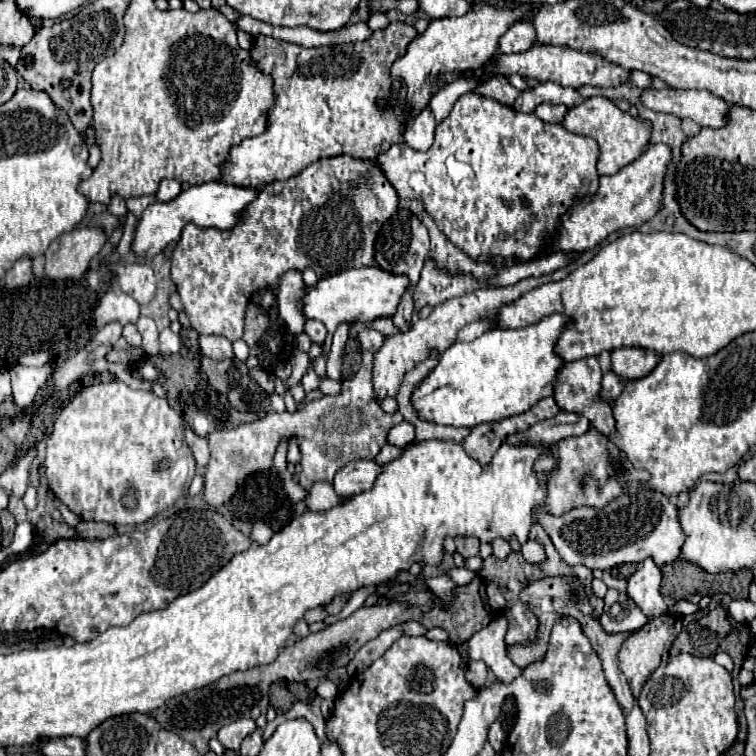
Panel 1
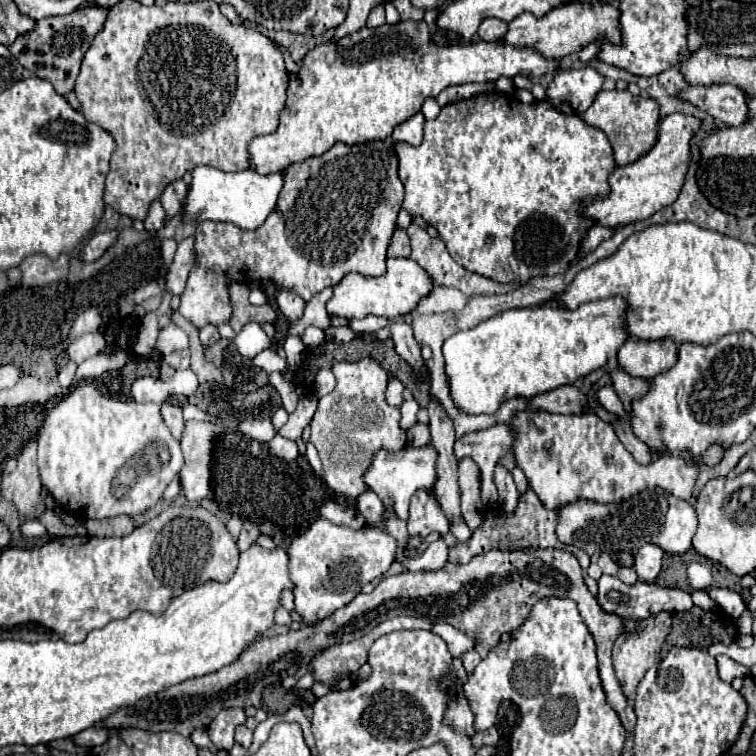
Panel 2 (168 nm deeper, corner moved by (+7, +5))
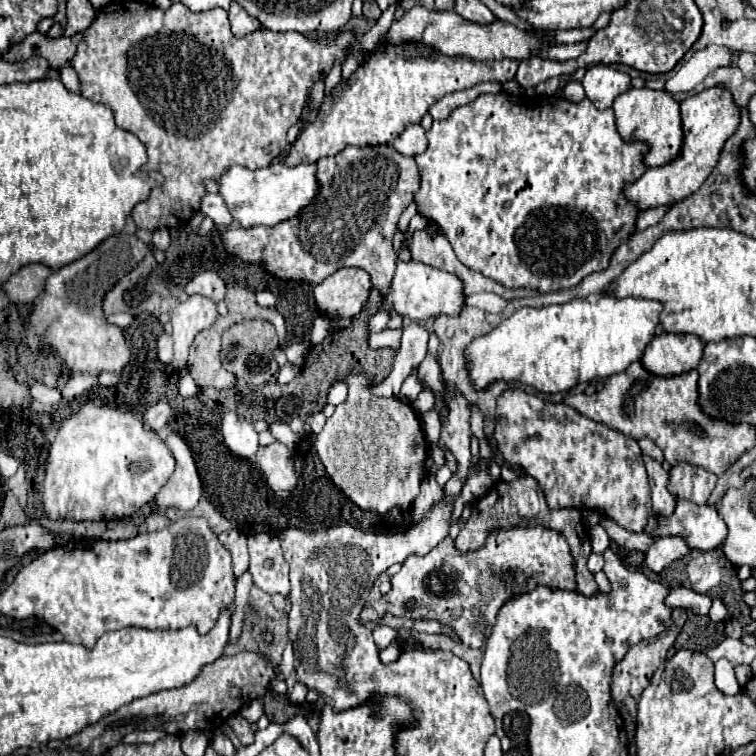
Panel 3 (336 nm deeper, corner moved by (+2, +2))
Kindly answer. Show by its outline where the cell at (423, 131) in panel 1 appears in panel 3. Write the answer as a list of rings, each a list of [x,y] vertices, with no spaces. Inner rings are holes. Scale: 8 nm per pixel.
[[[411,124],[407,126],[407,130],[403,130],[403,134],[399,134],[395,138],[393,148],[403,154],[403,156],[417,156],[427,148],[427,138],[425,138],[425,130],[421,124]]]

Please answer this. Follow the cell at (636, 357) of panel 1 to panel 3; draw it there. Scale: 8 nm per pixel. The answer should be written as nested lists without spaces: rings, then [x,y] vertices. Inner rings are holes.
[[[659,334],[651,346],[647,346],[641,362],[659,376],[675,376],[687,370],[695,370],[701,362],[705,342],[695,334]]]

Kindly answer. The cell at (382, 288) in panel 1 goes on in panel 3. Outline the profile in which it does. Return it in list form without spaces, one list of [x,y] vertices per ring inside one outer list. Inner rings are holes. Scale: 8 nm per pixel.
[[[397,262],[397,272],[391,284],[389,294],[385,296],[385,306],[389,312],[397,312],[401,316],[409,316],[413,322],[419,320],[429,320],[439,314],[449,314],[457,316],[465,308],[465,292],[463,292],[463,282],[445,270],[427,266],[423,262]]]

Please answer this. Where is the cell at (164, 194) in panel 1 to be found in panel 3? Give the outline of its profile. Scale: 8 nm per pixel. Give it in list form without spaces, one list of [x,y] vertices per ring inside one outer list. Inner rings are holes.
[[[207,194],[201,202],[201,212],[209,216],[219,228],[227,228],[233,222],[233,216],[221,194]]]

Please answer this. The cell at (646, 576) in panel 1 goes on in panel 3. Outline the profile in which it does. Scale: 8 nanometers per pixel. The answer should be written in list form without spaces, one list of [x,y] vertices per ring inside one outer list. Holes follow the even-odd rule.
[[[663,536],[653,542],[653,546],[645,552],[645,566],[651,572],[661,572],[673,560],[687,556],[691,550],[683,536]]]

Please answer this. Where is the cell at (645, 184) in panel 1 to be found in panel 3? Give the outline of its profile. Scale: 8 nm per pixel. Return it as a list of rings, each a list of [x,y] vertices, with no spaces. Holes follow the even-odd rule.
[[[713,86],[709,90],[703,90],[687,100],[681,102],[681,118],[683,118],[683,148],[679,158],[673,162],[661,166],[661,168],[647,168],[647,172],[633,184],[625,188],[627,200],[635,202],[641,210],[653,208],[653,206],[663,206],[663,204],[675,204],[695,190],[707,180],[711,170],[715,168],[719,154],[727,142],[729,136],[735,134],[741,114],[739,108],[733,100],[733,94],[723,88],[723,86]]]

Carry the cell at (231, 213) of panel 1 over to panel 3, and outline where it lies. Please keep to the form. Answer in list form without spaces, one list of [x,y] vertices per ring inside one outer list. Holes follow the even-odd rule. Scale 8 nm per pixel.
[[[273,162],[259,170],[247,170],[243,166],[231,166],[227,174],[219,180],[221,196],[225,198],[233,218],[243,226],[275,226],[283,220],[295,218],[305,206],[313,202],[319,194],[317,182],[317,166],[315,164],[299,164],[287,166],[285,162]]]

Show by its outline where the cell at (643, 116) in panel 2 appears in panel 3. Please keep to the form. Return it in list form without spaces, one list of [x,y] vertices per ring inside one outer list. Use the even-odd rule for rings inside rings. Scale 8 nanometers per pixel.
[[[631,88],[627,94],[621,94],[613,102],[619,134],[627,140],[645,140],[651,150],[645,158],[647,166],[665,166],[675,160],[683,146],[683,128],[679,102],[667,90],[649,90],[649,88]]]

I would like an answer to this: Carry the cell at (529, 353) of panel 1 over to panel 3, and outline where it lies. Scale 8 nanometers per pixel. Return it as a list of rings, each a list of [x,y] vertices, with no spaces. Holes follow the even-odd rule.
[[[603,294],[599,298],[575,298],[567,304],[545,306],[545,308],[521,308],[507,320],[503,320],[495,330],[479,336],[467,348],[469,374],[475,388],[487,386],[493,380],[523,382],[539,392],[555,394],[571,390],[581,382],[591,382],[595,378],[607,378],[611,374],[623,372],[631,362],[641,360],[647,344],[655,338],[659,326],[659,314],[663,304],[657,300],[641,298],[615,298],[613,294]]]

